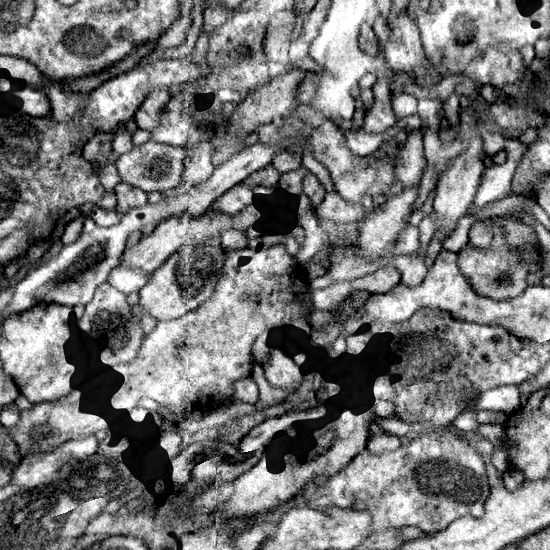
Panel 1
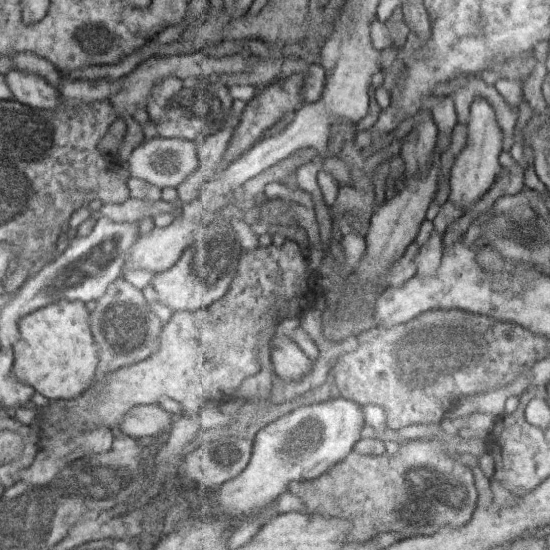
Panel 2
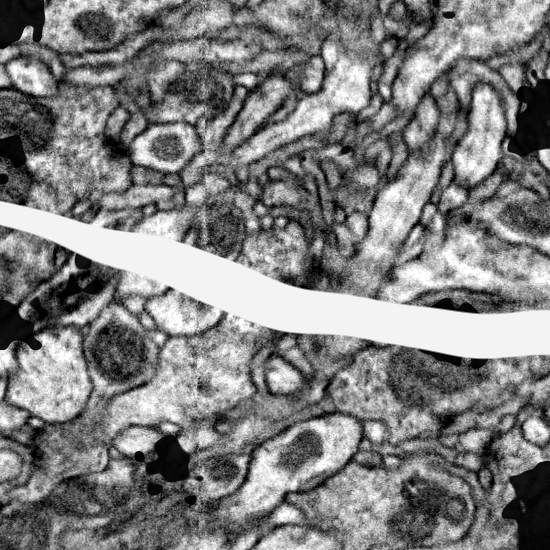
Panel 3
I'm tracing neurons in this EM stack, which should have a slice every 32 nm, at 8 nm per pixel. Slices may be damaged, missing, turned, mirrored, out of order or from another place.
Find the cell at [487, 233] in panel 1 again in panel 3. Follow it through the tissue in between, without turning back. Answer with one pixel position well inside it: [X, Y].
[464, 262]

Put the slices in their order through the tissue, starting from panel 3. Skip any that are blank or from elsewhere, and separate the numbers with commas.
3, 2, 1

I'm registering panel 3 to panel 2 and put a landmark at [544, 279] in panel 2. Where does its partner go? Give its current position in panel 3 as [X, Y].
[548, 261]

